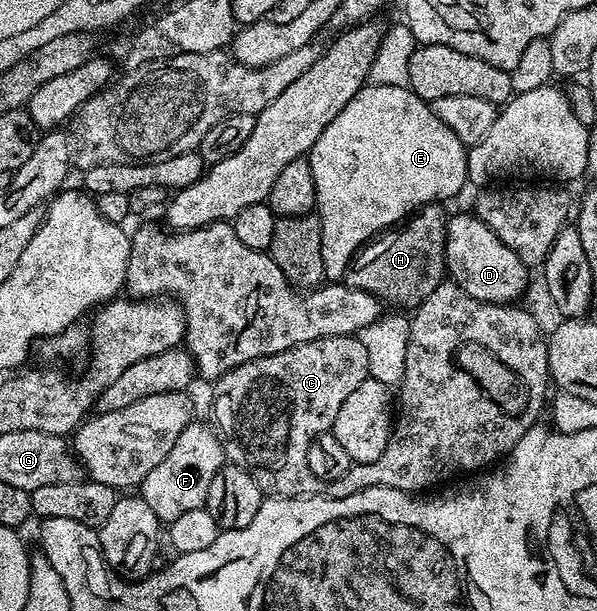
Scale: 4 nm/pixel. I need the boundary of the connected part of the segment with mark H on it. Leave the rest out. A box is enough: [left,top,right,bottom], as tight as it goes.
[344,202,448,308]

